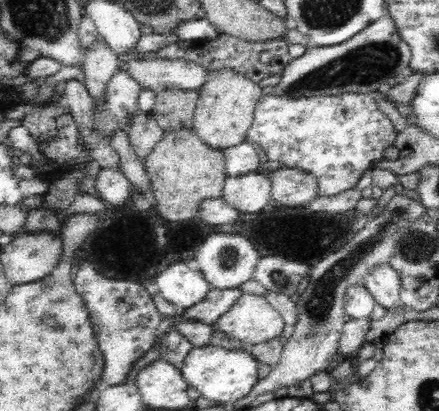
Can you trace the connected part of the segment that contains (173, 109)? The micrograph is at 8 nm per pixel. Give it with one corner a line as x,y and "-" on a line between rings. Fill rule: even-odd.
162,91
156,95
156,102
150,114
156,118
158,125
166,130
176,130
178,128
193,129
193,117
198,101
197,91

